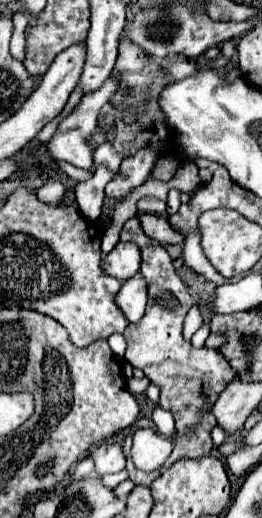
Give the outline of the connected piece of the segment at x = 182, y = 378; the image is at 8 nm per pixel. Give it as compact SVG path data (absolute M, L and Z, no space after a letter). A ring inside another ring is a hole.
M137 217L129 219L121 231L121 241L133 241L141 249L141 275L145 277L149 285L149 303L145 317L129 325L125 329L125 361L129 361L133 367L141 369L155 385L161 387L161 401L159 405L173 413L177 437L173 443L173 453L169 455L165 469L169 469L179 459L197 459L203 455L209 455L213 449L209 431L217 425L215 417L211 415L211 405L219 397L219 393L225 389L225 385L237 375L231 365L223 359L223 355L217 349L195 349L189 341L183 339L183 315L187 313L187 301L191 301L187 285L181 281L181 277L173 269L173 261L169 253L151 237L147 237L141 229L141 223ZM199 411L205 411L207 415L199 415Z

